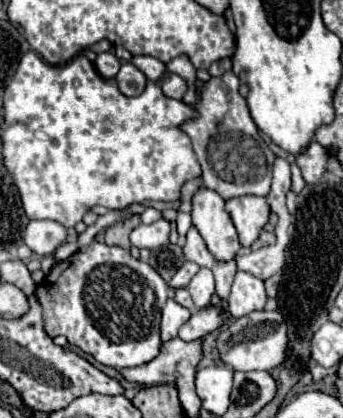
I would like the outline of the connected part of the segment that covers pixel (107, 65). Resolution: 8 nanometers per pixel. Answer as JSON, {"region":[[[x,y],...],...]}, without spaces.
{"region":[[[98,53],[94,65],[102,77],[116,77],[120,69],[120,61],[112,53]]]}

